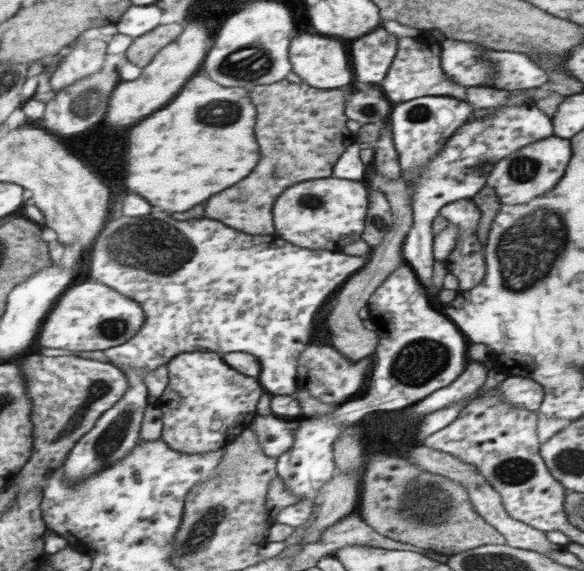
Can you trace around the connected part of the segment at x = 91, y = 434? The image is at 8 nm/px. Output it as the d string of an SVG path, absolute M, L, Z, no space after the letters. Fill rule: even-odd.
M150 212L138 218L122 218L118 224L122 228L122 234L126 234L124 244L126 244L128 264L122 264L120 268L116 266L112 268L108 264L108 228L104 228L104 234L100 232L99 238L95 244L92 244L85 260L90 260L92 278L140 304L144 312L144 320L148 320L148 324L140 326L140 331L125 344L108 348L103 352L109 363L120 369L128 378L128 387L119 403L114 404L96 419L95 426L90 428L79 442L76 442L72 450L68 451L68 456L60 468L62 477L68 483L80 483L96 475L96 472L128 456L128 452L136 447L143 415L150 405L143 374L160 366L166 367L182 352L198 350L218 355L228 352L250 354L259 364L261 369L259 382L266 393L271 396L295 398L298 388L295 368L297 355L303 352L304 345L309 342L314 310L318 312L318 308L326 302L328 290L330 294L334 294L336 288L340 288L346 282L346 278L352 276L358 268L363 268L366 262L360 256L346 256L342 252L300 248L293 245L291 241L284 241L277 234L276 236L248 236L216 220L206 220L206 218L178 222L164 212Z

